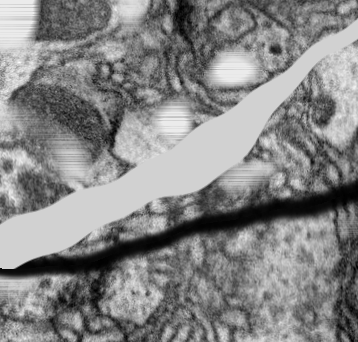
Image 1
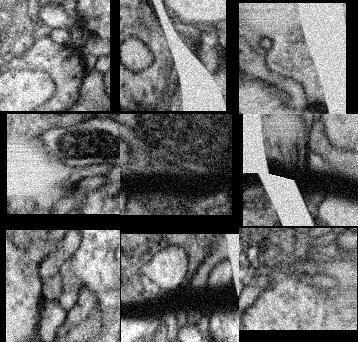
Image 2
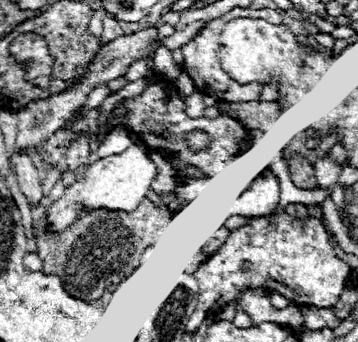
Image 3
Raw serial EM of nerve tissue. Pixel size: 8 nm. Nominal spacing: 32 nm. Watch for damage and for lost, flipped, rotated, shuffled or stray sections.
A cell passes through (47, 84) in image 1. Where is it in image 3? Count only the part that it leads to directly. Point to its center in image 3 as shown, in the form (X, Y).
(102, 248)

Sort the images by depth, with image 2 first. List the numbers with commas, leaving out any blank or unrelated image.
2, 3, 1

